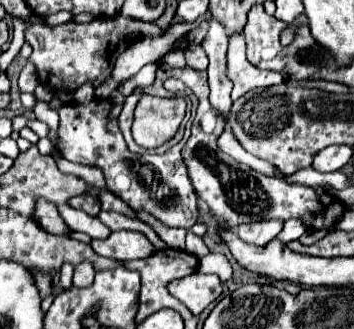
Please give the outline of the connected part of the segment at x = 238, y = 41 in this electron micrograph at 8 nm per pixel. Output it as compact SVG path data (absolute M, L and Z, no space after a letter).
M241 30L233 32L231 38L229 38L229 66L227 66L227 74L235 82L233 84L233 92L231 92L231 100L241 98L251 88L257 88L257 86L267 88L267 86L283 82L281 74L273 76L273 72L253 68L253 64L247 62L247 58L245 58L245 38L243 38Z

